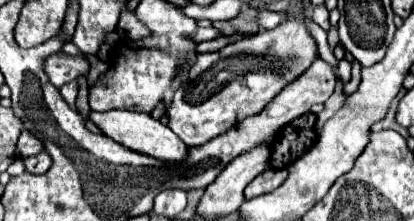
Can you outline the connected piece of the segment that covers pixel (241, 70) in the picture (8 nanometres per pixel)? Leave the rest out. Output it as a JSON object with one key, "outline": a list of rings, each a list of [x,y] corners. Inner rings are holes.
{"outline":[[[288,19],[276,29],[260,31],[258,35],[246,37],[242,41],[236,41],[232,45],[226,45],[224,49],[216,53],[204,53],[200,59],[192,65],[192,71],[188,71],[188,83],[176,91],[176,99],[172,101],[172,107],[166,109],[166,115],[170,117],[168,127],[190,147],[202,145],[216,135],[224,133],[232,125],[240,123],[248,115],[256,115],[266,107],[268,101],[272,101],[288,83],[292,83],[296,77],[300,77],[310,63],[316,57],[316,41],[306,31],[304,23],[300,19]]]}

